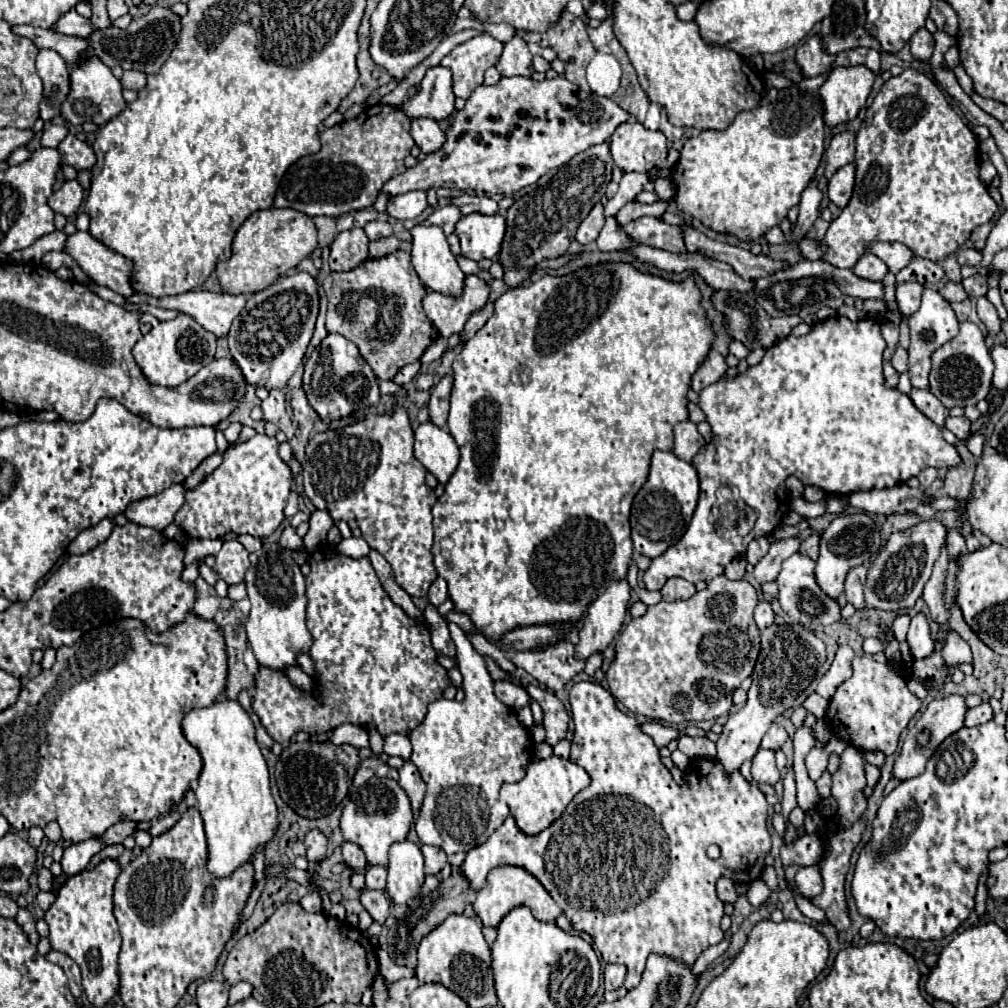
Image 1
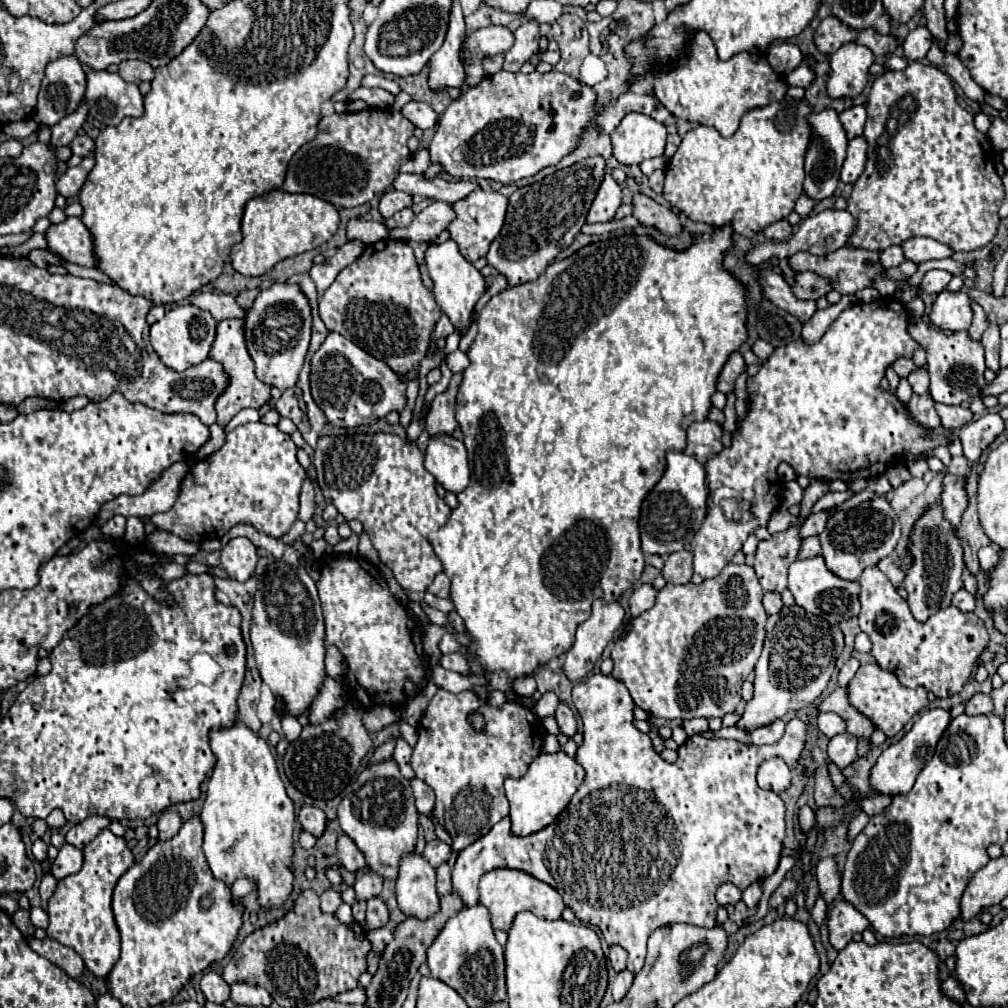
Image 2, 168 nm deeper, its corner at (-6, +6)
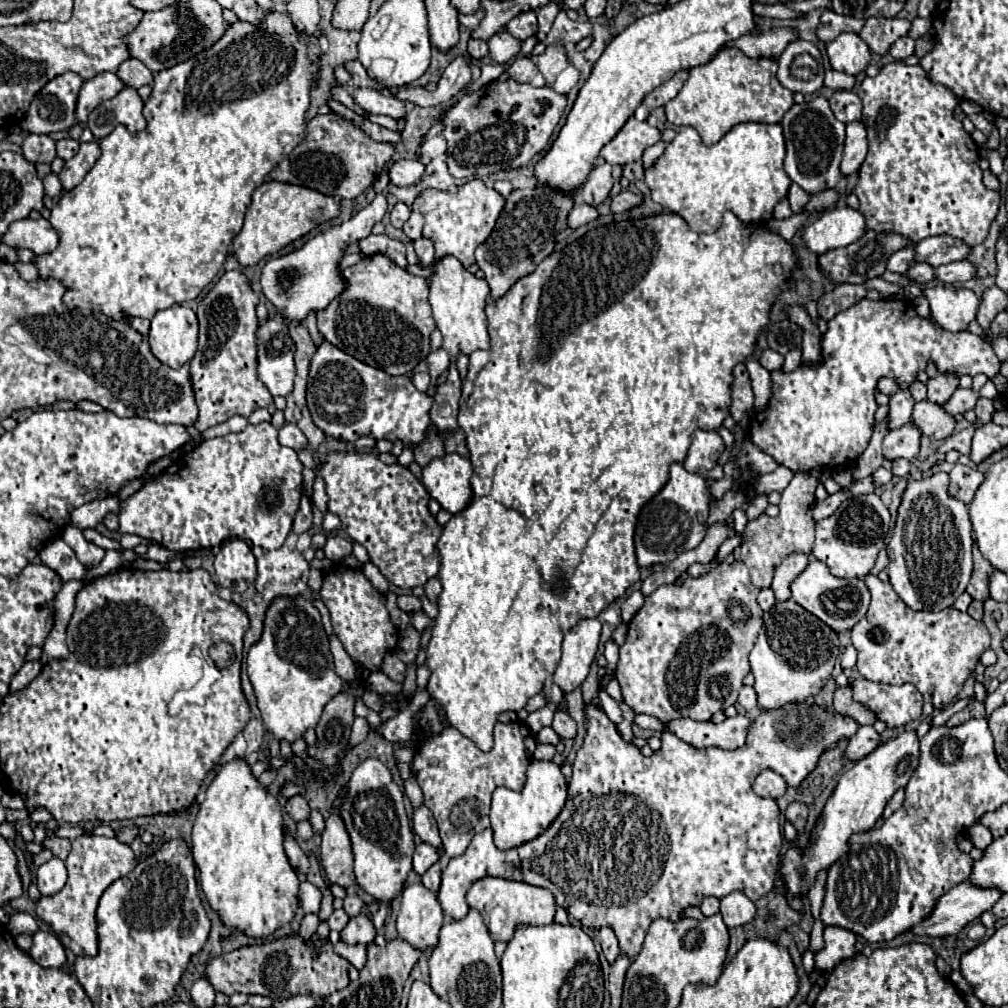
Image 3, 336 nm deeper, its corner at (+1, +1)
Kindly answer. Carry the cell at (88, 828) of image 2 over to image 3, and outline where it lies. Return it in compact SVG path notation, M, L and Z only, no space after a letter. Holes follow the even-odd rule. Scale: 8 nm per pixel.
M50 837L44 841L46 849L52 849L52 853L60 859L66 859L66 855L70 853L70 841L68 839L60 839L60 837Z

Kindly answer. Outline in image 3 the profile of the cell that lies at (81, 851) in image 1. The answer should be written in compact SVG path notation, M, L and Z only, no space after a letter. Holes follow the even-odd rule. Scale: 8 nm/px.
M52 857L44 865L40 865L38 873L36 873L36 883L38 883L38 889L40 889L42 895L58 893L64 887L66 879L68 879L66 865L58 857Z

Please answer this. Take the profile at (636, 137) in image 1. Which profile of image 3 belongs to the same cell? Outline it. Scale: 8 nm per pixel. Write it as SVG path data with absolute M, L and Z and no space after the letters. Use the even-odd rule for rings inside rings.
M630 117L624 127L616 133L616 137L606 143L600 151L600 155L606 159L610 165L626 165L640 161L642 153L658 143L662 139L662 133L652 127L648 121L638 121Z

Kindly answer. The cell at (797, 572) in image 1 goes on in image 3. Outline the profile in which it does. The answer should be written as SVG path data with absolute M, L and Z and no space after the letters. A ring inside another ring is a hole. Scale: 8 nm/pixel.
M810 559L808 567L794 579L790 589L792 589L792 599L800 607L822 619L834 631L850 631L866 615L870 605L870 593L864 587L862 579L838 579L818 559Z

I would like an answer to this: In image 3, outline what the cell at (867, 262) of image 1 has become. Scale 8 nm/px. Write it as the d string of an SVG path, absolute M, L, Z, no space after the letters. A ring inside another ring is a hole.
M904 247L890 255L886 269L892 273L904 273L910 265L914 265L914 247Z

